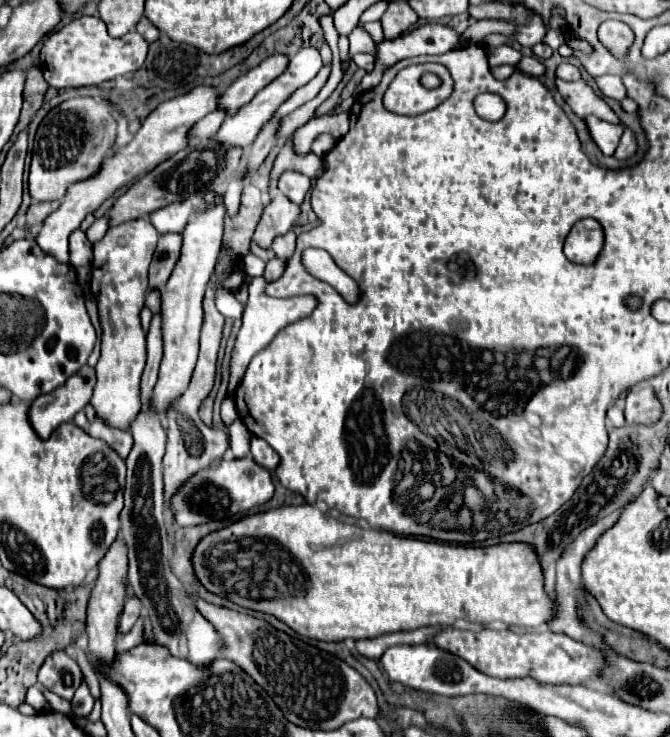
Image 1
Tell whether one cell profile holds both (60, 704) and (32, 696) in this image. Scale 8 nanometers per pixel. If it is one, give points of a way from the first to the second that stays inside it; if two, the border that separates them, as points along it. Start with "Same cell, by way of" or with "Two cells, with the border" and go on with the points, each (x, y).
Two cells, with the border (42, 689), (43, 694), (47, 699), (48, 705), (50, 706), (50, 709)

